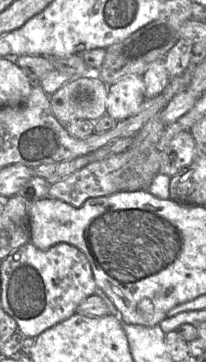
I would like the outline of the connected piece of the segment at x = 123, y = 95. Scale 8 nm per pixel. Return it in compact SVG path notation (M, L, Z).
M129 75L108 85L107 114L117 121L135 115L145 101L142 76Z

